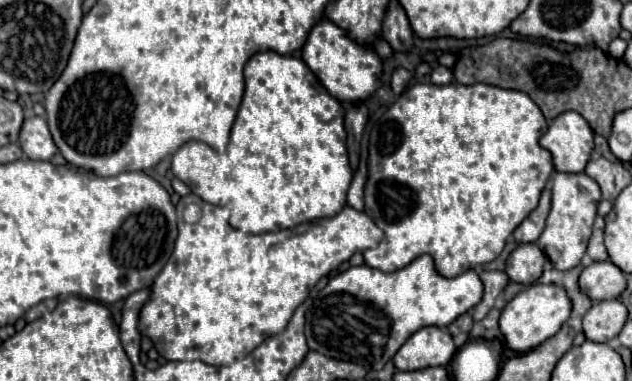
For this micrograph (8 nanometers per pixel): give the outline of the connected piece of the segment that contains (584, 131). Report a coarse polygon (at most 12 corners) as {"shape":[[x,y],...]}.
{"shape":[[577,111],[555,117],[539,143],[555,171],[581,173],[595,147]]}

